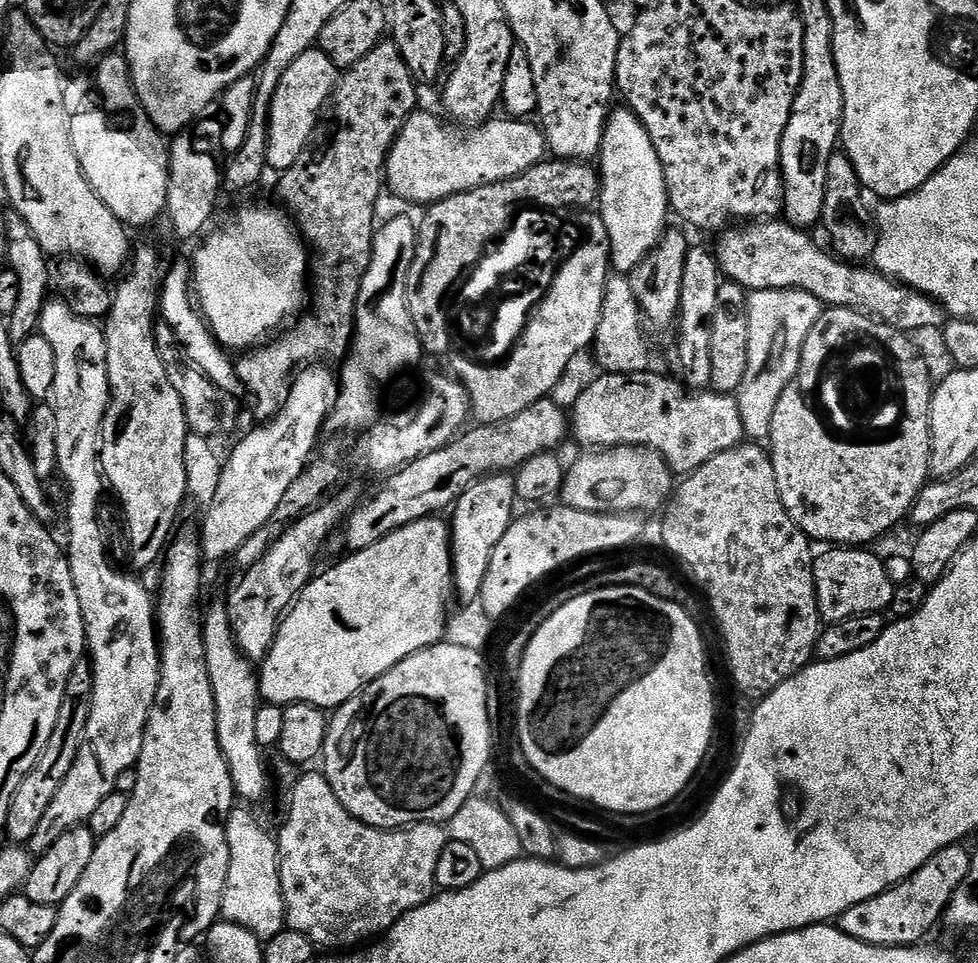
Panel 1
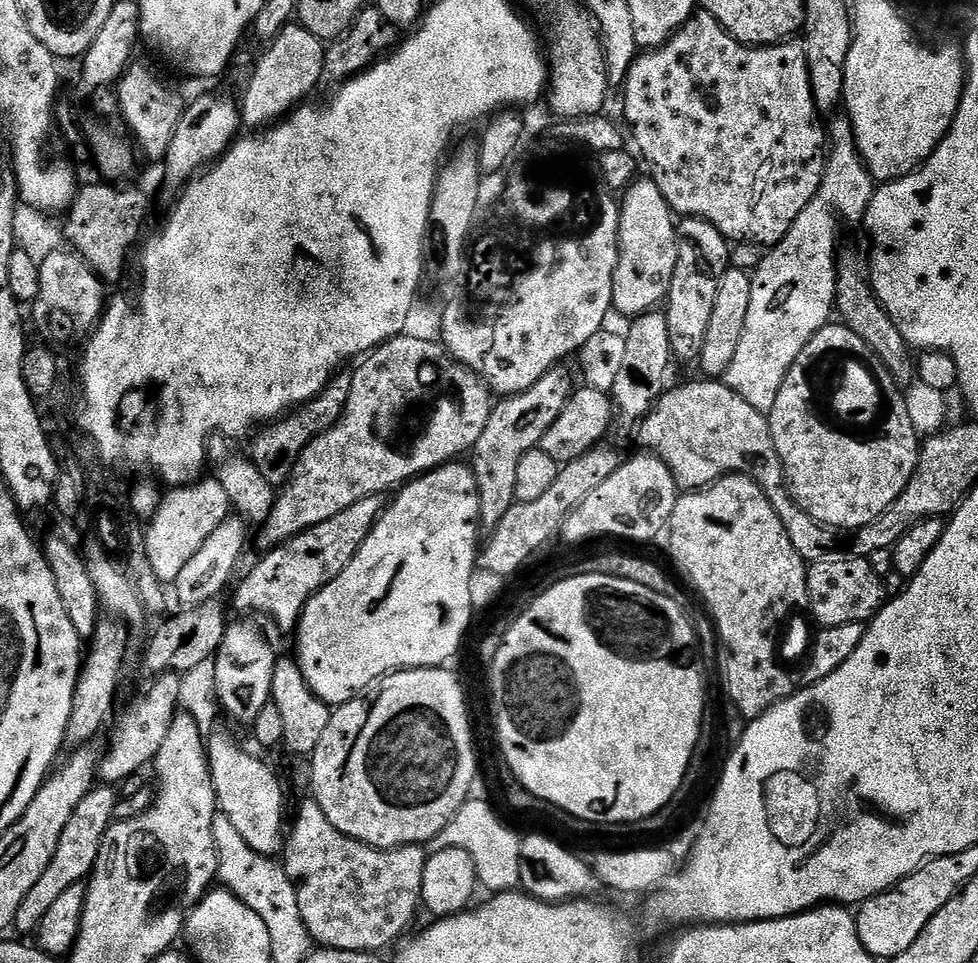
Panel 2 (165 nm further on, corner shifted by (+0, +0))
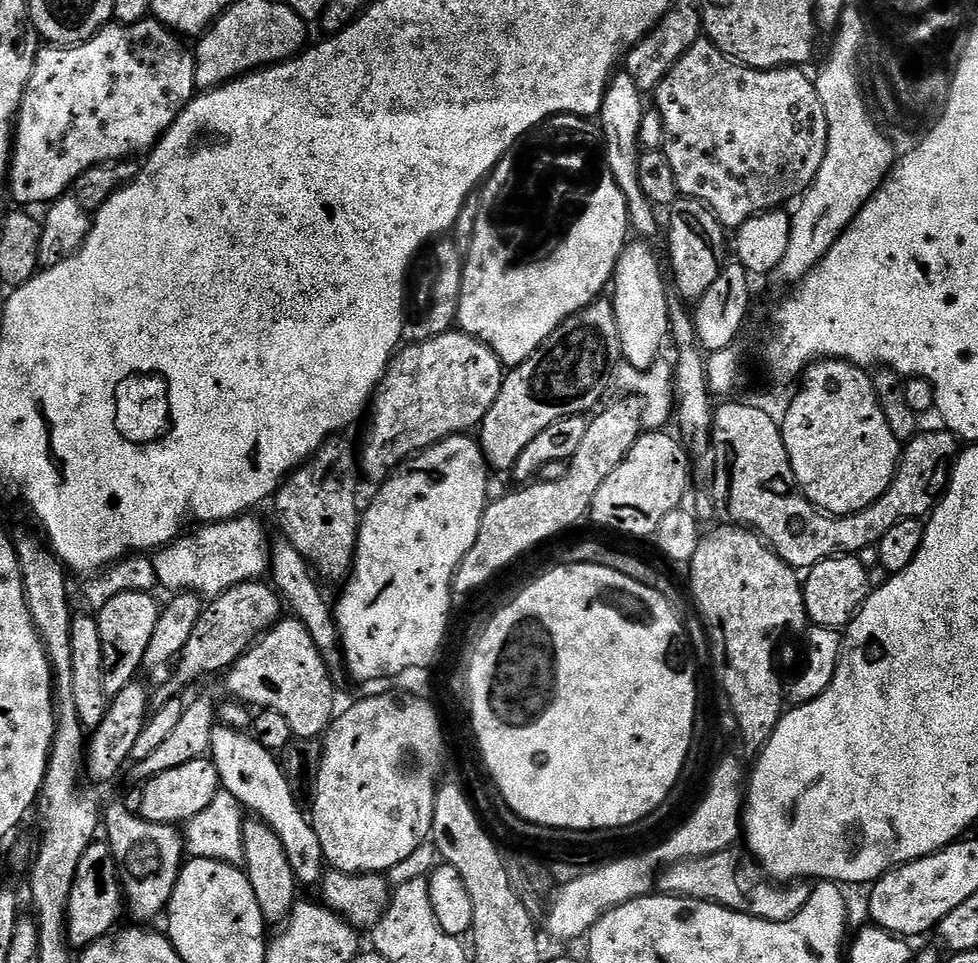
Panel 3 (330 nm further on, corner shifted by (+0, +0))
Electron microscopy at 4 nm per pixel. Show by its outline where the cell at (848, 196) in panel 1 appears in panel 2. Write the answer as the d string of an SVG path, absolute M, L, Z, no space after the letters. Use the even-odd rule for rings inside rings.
M856 252L839 253L836 262L835 311L842 323L850 330L854 330L854 334L858 334L858 338L862 338L862 342L866 342L866 346L874 350L874 354L878 354L884 371L891 374L897 385L908 386L912 383L915 375L913 349L906 342L906 338L902 338L898 326L894 326L890 314L880 304L876 291L872 289L865 257L863 260Z

